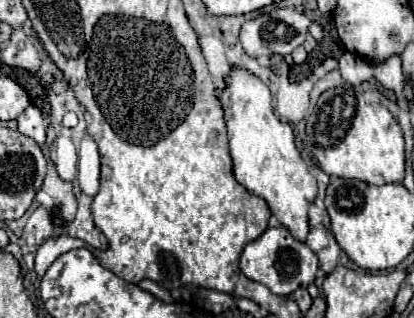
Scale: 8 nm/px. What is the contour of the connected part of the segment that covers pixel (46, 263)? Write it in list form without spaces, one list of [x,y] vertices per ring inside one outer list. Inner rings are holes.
[[[60,235],[56,238],[49,238],[37,249],[37,257],[35,257],[35,272],[37,280],[34,283],[35,293],[39,297],[40,282],[45,275],[47,269],[53,261],[60,255],[88,245],[80,239],[72,238],[68,235]]]

